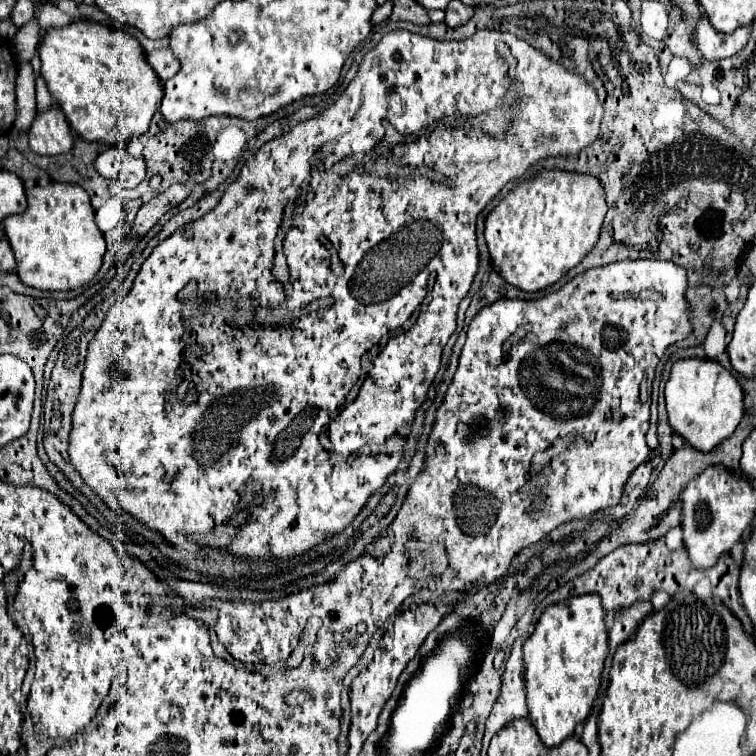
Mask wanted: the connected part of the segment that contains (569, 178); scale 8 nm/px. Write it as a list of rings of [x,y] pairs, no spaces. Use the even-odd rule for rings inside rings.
[[[542,169],[536,177],[518,183],[486,217],[486,243],[494,269],[514,287],[522,291],[540,291],[554,285],[570,269],[574,269],[598,241],[606,215],[606,195],[598,177],[588,173]]]

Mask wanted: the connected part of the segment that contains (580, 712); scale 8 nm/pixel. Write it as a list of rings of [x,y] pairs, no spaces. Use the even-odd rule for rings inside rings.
[[[580,595],[550,605],[540,615],[536,629],[524,643],[522,651],[524,651],[524,681],[526,681],[530,721],[536,727],[542,743],[546,747],[556,747],[574,733],[576,723],[584,721],[590,715],[600,687],[600,675],[604,669],[604,659],[608,655],[608,627],[604,623],[604,609],[600,605],[600,595]]]

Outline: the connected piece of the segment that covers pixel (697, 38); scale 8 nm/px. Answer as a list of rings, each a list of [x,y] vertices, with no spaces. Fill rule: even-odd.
[[[702,17],[696,23],[692,33],[694,47],[704,61],[720,61],[720,59],[734,57],[744,49],[748,37],[750,37],[750,27],[740,27],[732,35],[724,35],[714,31],[714,27],[706,17]]]

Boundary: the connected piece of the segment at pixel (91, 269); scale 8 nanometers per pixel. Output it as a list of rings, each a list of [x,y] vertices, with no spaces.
[[[48,183],[44,187],[34,185],[26,191],[26,197],[28,209],[22,215],[4,219],[4,233],[14,251],[20,281],[42,291],[68,291],[88,283],[98,273],[102,255],[106,251],[106,241],[94,221],[94,209],[90,205],[88,193],[76,183]]]

